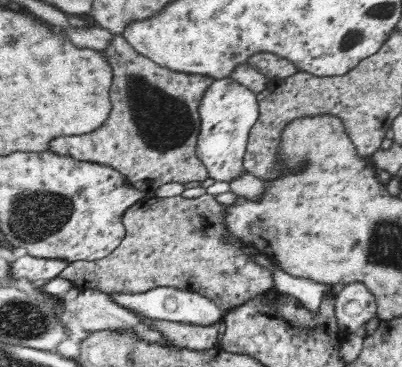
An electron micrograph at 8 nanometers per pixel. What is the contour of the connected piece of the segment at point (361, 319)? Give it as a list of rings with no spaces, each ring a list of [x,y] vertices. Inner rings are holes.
[[[360,283],[349,284],[336,297],[338,322],[353,333],[377,316],[377,308],[375,296]]]

